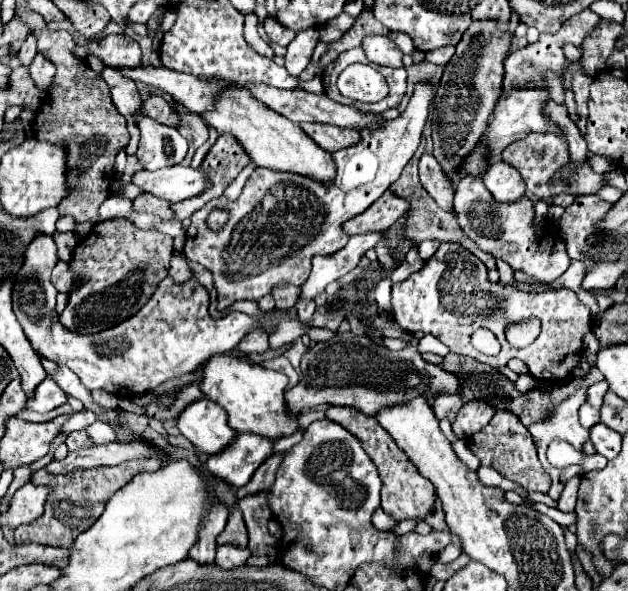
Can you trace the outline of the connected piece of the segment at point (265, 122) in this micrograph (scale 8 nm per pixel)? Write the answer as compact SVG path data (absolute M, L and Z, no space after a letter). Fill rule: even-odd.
M223 88L223 92L215 96L215 108L201 114L201 118L219 134L235 136L235 140L239 140L239 146L251 156L257 166L281 172L299 172L319 182L331 180L335 176L331 154L319 148L311 138L307 138L299 124L293 124L285 116L279 116L275 110L269 110L265 104L259 104L259 100L255 100L247 92L247 88Z

